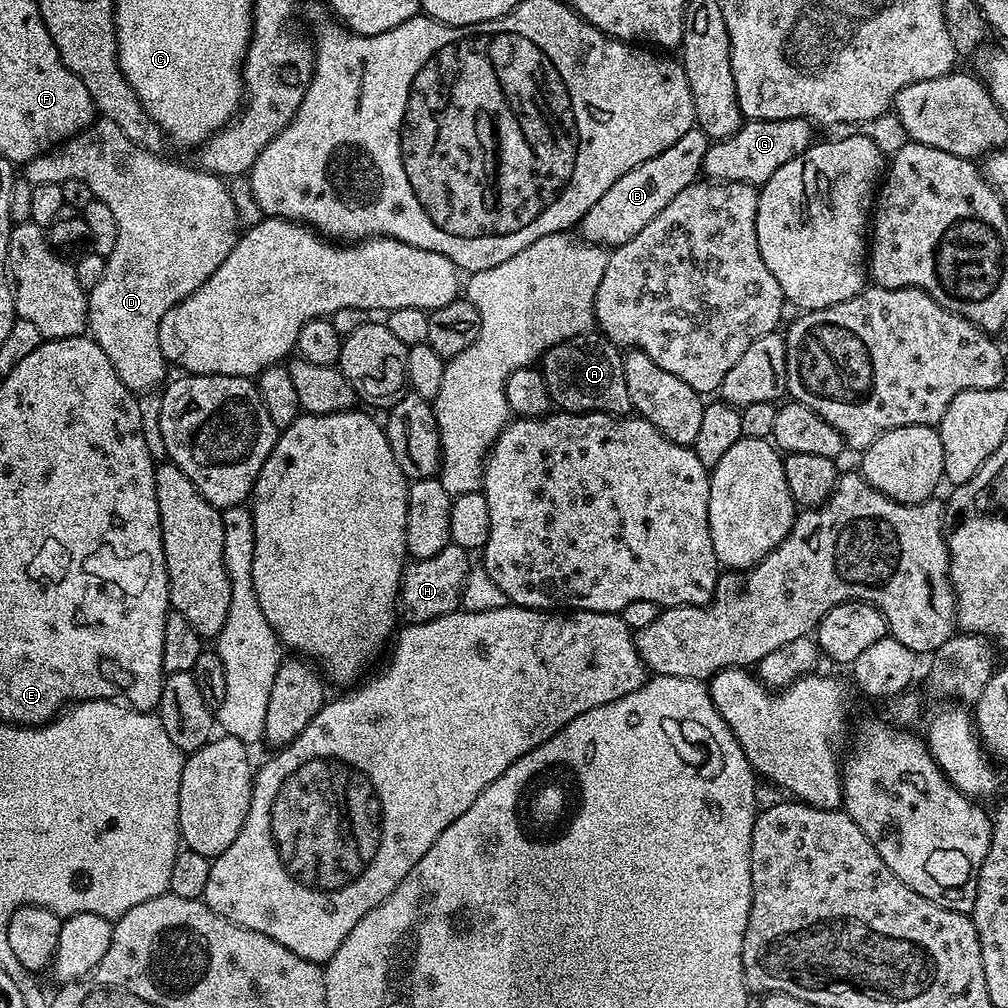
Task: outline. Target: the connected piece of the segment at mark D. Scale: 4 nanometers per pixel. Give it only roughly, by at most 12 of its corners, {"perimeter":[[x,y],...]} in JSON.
{"perimeter":[[96,118],[29,160],[118,221],[87,331],[134,394],[242,231],[221,177]]}

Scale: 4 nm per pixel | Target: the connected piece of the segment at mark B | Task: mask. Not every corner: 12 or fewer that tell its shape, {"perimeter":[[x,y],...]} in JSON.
{"perimeter":[[693,126],[622,174],[578,225],[587,243],[630,242],[697,183],[709,143]]}

